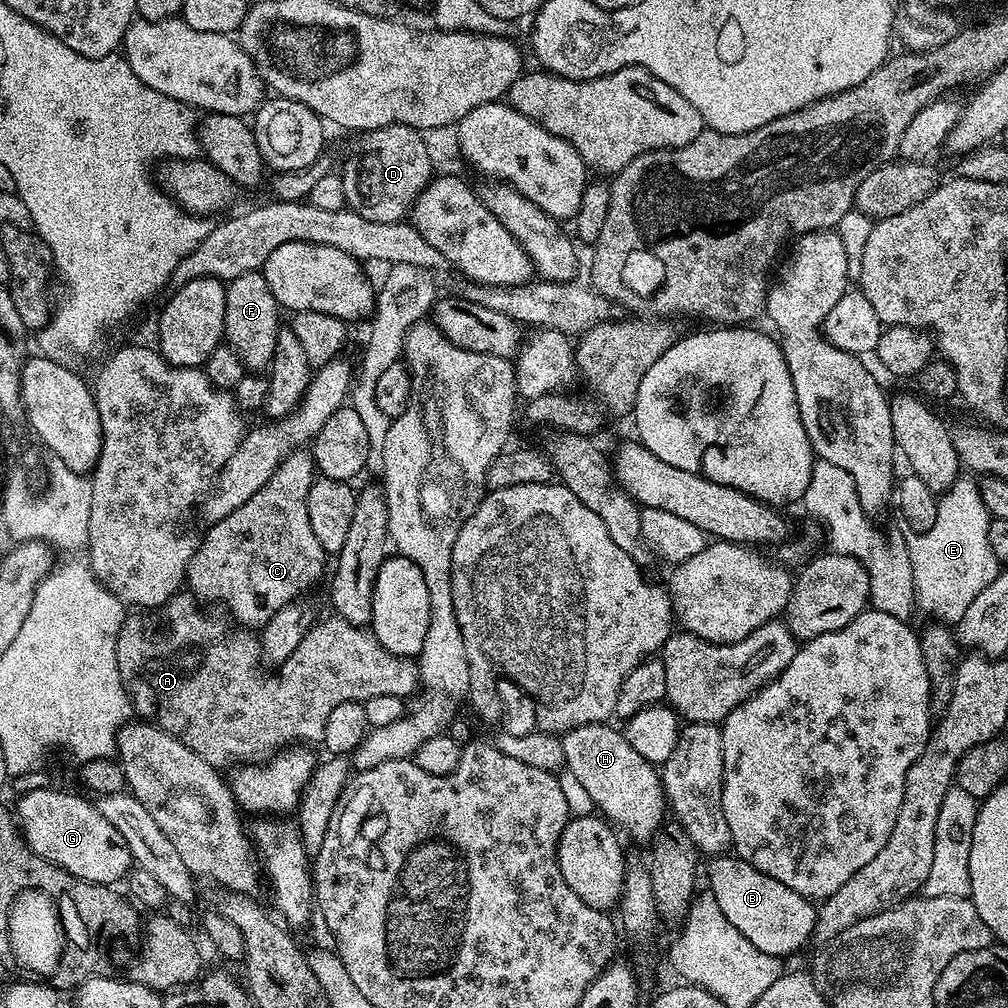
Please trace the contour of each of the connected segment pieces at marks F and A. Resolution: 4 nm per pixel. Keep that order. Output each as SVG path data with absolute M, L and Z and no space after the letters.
M263 271L241 274L226 284L226 318L224 319L224 340L242 358L245 369L264 370L274 358L274 346L278 330L282 326L282 309L277 304L270 286L266 286Z
M177 594L173 596L166 605L168 629L160 633L151 632L138 617L129 615L123 626L120 627L120 633L116 636L116 661L120 671L120 680L124 684L124 689L128 691L128 698L132 701L133 709L139 715L141 712L142 715L140 716L145 721L155 724L162 731L169 732L174 738L180 739L190 750L196 751L206 762L215 766L223 766L222 764L226 764L230 760L256 762L267 757L273 750L281 749L291 742L323 741L326 718L330 718L330 710L334 710L334 706L342 706L342 702L354 702L355 700L363 702L378 695L396 695L406 698L409 697L407 695L411 692L412 687L417 687L420 669L415 659L407 656L391 656L382 646L382 642L378 642L378 638L373 636L367 627L346 622L342 617L335 614L329 615L329 620L324 620L321 624L313 623L309 627L307 634L302 638L302 642L294 650L294 654L279 669L280 677L277 680L264 680L263 674L260 673L261 659L257 637L243 626L233 627L227 619L224 619L225 621L219 620L218 617L211 616L208 612L200 612L199 607L201 608L201 605L191 595Z

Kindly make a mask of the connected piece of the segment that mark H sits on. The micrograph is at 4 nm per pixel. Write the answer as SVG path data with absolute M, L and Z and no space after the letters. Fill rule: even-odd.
M606 722L575 727L563 733L561 740L567 773L583 785L601 815L632 839L649 843L659 833L664 810L666 812L662 779L655 765L628 744L623 731L610 727Z

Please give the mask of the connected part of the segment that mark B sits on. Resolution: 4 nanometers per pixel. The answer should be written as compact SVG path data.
M735 854L717 855L711 862L707 887L718 898L726 922L734 926L755 948L771 956L788 958L804 941L812 940L816 931L816 913L813 901L800 896L790 886L782 886L774 878L762 874Z

